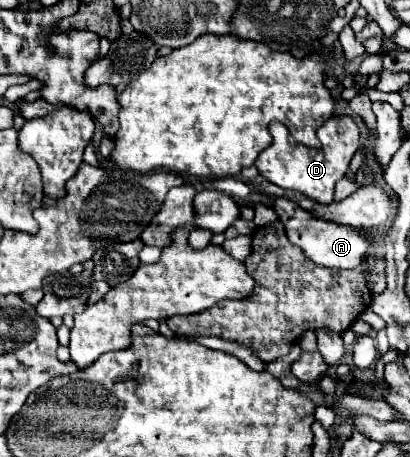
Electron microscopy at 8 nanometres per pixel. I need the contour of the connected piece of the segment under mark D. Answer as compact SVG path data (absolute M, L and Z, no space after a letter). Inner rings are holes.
M334 116L326 120L318 132L318 138L322 140L320 150L312 150L302 144L292 144L290 132L282 122L272 122L270 132L272 132L274 142L264 152L260 152L256 160L258 172L268 182L280 188L296 190L318 204L330 204L334 200L334 184L340 178L344 178L352 156L360 148L360 130L354 124L354 120L350 116Z

